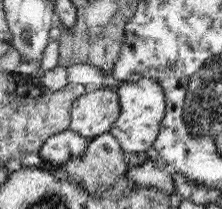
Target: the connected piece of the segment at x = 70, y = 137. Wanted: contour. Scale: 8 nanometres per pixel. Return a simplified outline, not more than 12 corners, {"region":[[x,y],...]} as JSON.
{"region":[[71,129],[40,150],[57,168],[84,156],[92,139]]}

